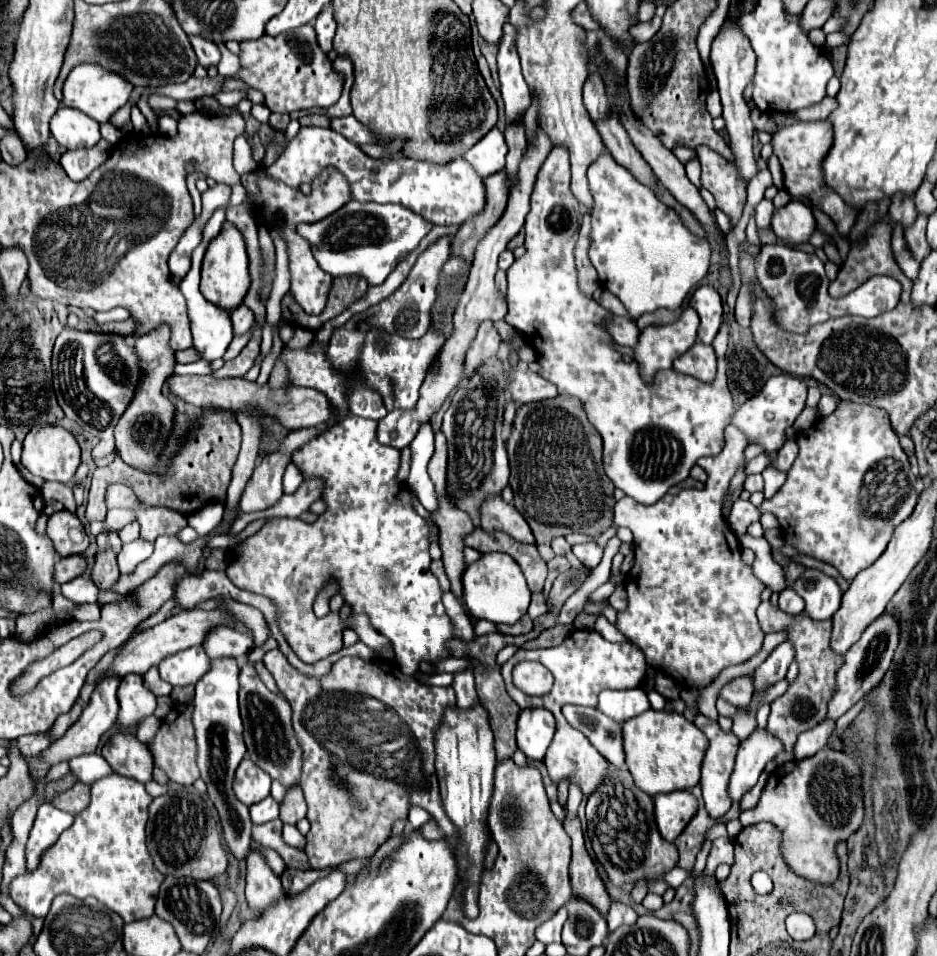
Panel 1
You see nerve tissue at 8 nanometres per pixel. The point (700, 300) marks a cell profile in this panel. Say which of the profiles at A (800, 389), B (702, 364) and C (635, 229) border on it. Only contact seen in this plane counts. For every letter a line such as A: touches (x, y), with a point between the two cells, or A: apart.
A: apart
B: touches (704, 343)
C: touches (697, 286)

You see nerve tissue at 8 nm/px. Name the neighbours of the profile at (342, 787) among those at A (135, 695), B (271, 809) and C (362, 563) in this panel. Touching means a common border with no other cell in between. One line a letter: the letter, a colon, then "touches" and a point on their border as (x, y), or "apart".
A: apart
B: apart
C: touches (402, 671)

